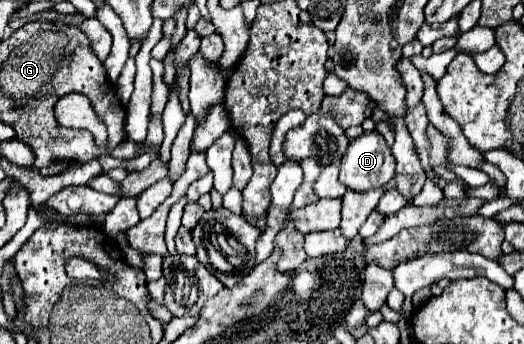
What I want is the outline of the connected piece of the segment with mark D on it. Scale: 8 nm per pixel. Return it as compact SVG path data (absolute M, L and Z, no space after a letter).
M365 132L363 136L351 140L351 146L347 148L347 152L341 158L341 166L339 166L341 174L339 174L339 182L343 186L347 186L347 190L353 192L367 192L373 188L383 188L383 184L391 182L393 174L395 174L395 158L389 150L389 146L385 144L385 138L379 132Z

